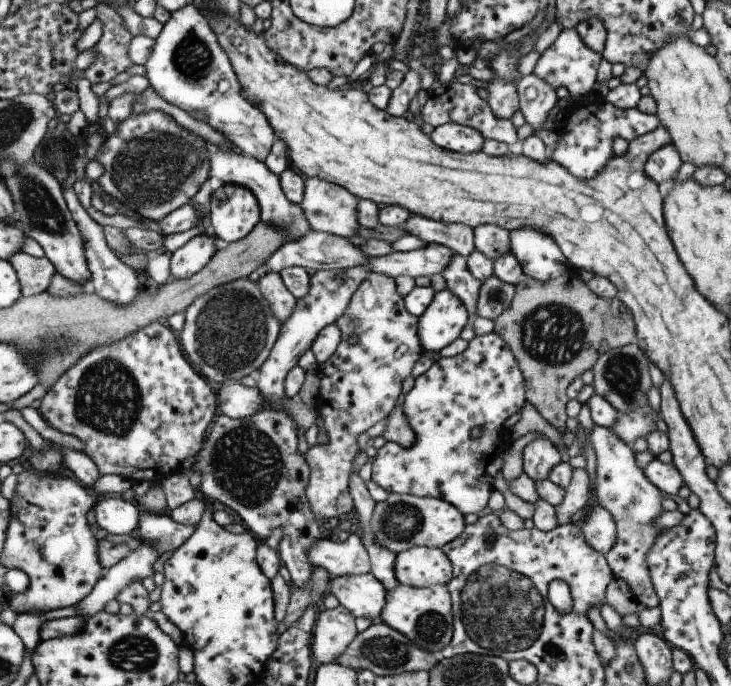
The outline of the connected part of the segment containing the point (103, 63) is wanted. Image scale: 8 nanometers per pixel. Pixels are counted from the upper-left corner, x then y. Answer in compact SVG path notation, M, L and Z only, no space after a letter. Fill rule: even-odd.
M98 4L95 7L96 19L102 22L102 36L94 48L96 58L86 70L75 70L67 86L74 86L78 76L88 78L91 84L110 82L133 65L128 56L128 46L134 35L126 29L118 11L106 4Z

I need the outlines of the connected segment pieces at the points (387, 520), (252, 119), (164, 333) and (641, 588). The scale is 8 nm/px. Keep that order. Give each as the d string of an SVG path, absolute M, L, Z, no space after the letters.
M389 493L384 502L376 504L368 524L372 530L374 542L394 554L412 547L427 546L441 549L447 542L460 536L467 525L464 515L448 501L398 493Z
M193 3L170 14L170 20L163 25L159 36L155 39L152 54L144 66L150 86L166 102L179 106L182 110L192 112L192 114L194 114L194 110L202 112L206 122L214 130L218 130L232 144L235 151L259 161L265 160L275 142L274 130L272 130L266 115L244 98L242 86L228 56L226 56L226 52L222 50L214 30L206 20L206 16L201 14Z
M154 321L152 324L145 326L142 330L126 336L124 340L118 340L114 344L102 344L96 346L94 350L90 350L86 356L82 356L70 370L66 370L58 379L58 382L51 386L44 397L42 397L42 405L39 408L40 414L48 424L59 430L61 433L76 436L78 440L82 440L86 454L94 460L94 464L98 466L100 474L122 476L131 483L154 482L154 484L163 481L168 476L180 470L181 463L186 458L192 458L200 452L202 444L204 444L206 432L217 417L217 388L202 376L189 362L178 342L178 337L174 336L172 328L164 321Z
M594 424L590 442L597 458L596 502L612 514L617 530L616 544L605 554L606 562L615 578L624 580L630 586L639 604L644 604L645 608L654 608L658 606L659 600L648 572L646 554L649 554L661 532L656 522L663 511L663 492L649 481L641 468L638 468L635 452L630 446L609 428Z

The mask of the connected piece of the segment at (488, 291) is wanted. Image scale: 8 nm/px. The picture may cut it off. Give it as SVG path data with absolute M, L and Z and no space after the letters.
M496 275L481 282L476 302L476 317L495 321L510 306L515 295L515 285L502 282Z

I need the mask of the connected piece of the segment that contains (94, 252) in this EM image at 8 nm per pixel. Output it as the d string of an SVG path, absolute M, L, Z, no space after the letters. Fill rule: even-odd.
M64 188L63 191L64 198L66 200L67 207L84 238L84 250L86 250L86 262L88 262L88 270L92 274L92 280L90 282L90 289L93 289L100 298L112 302L112 304L130 304L136 300L136 296L140 293L143 287L138 281L137 272L130 266L126 265L122 260L116 255L116 253L108 246L106 238L104 236L104 230L98 222L88 215L88 212L84 209L84 206L80 204L76 192L73 188Z

